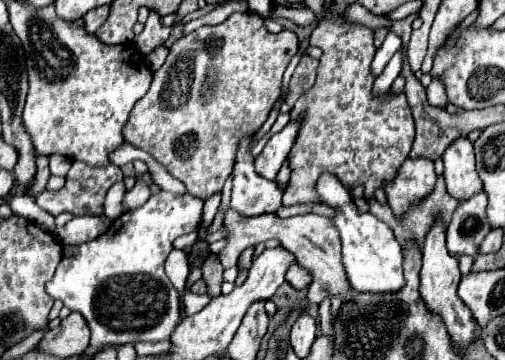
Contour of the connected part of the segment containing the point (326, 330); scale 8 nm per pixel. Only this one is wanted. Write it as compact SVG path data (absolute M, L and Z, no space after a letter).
M326 297L319 305L320 326L322 334L334 340L336 336L334 336L334 329L332 328L330 306L331 297Z

